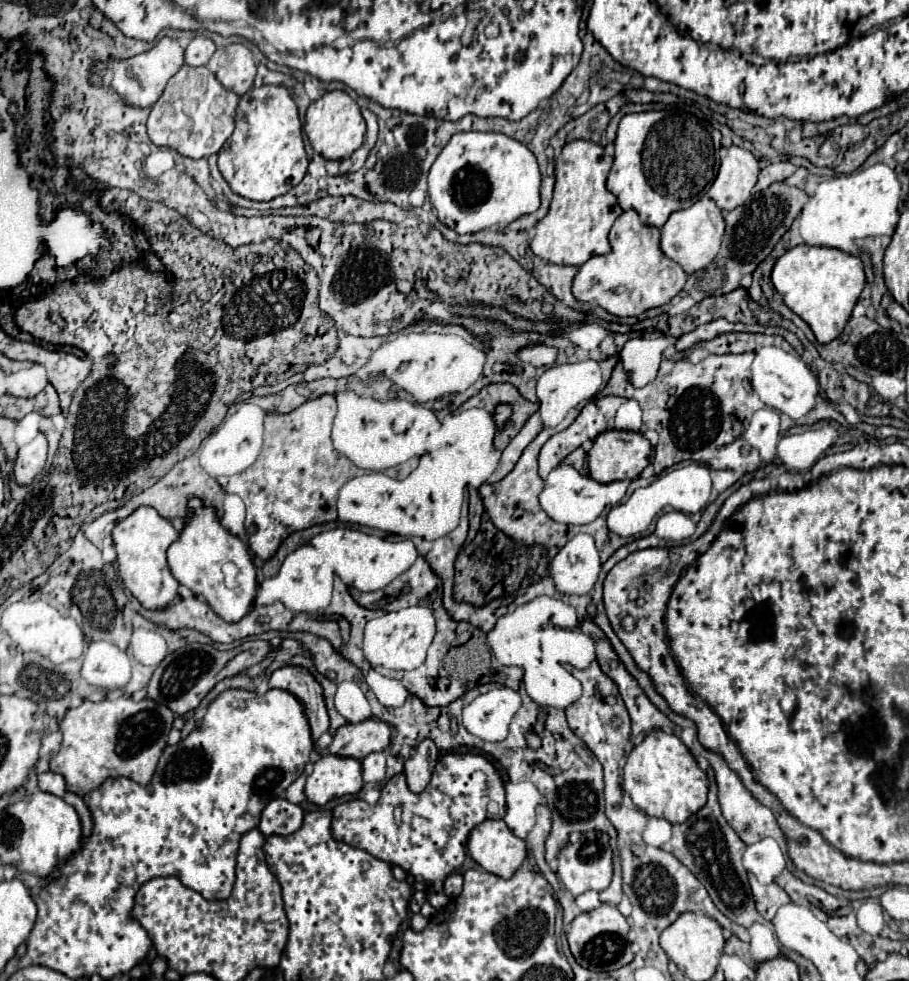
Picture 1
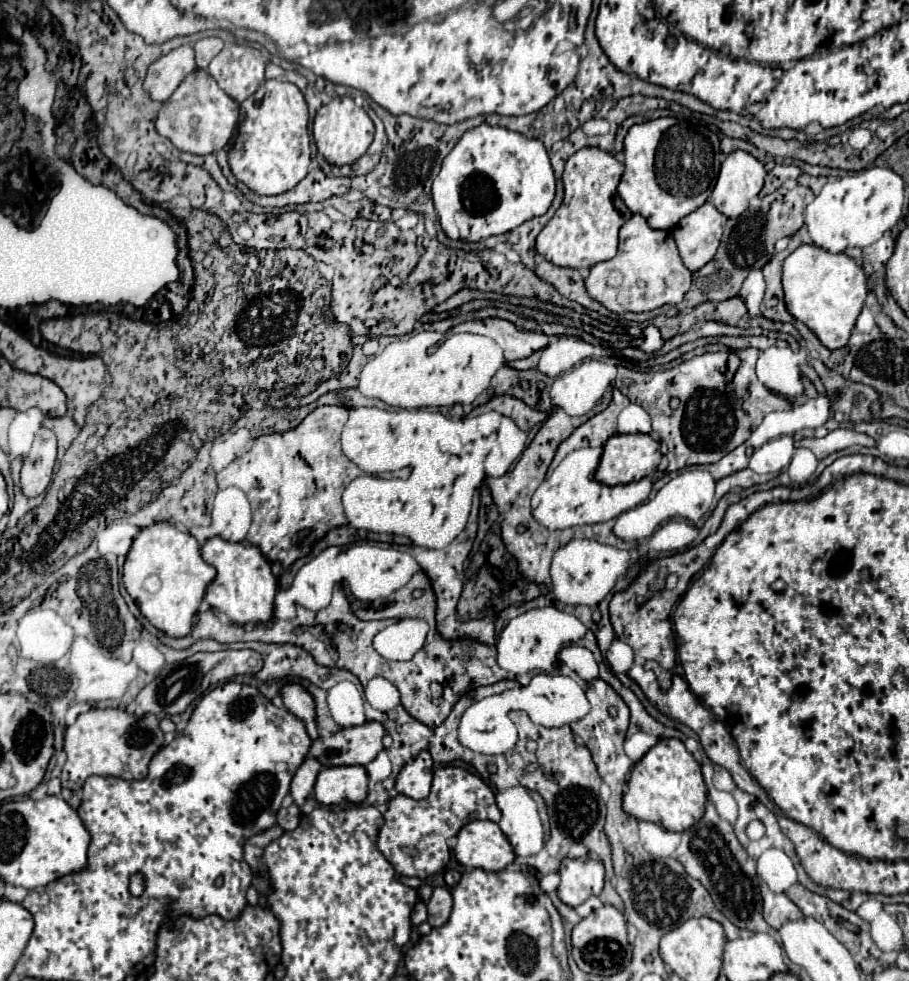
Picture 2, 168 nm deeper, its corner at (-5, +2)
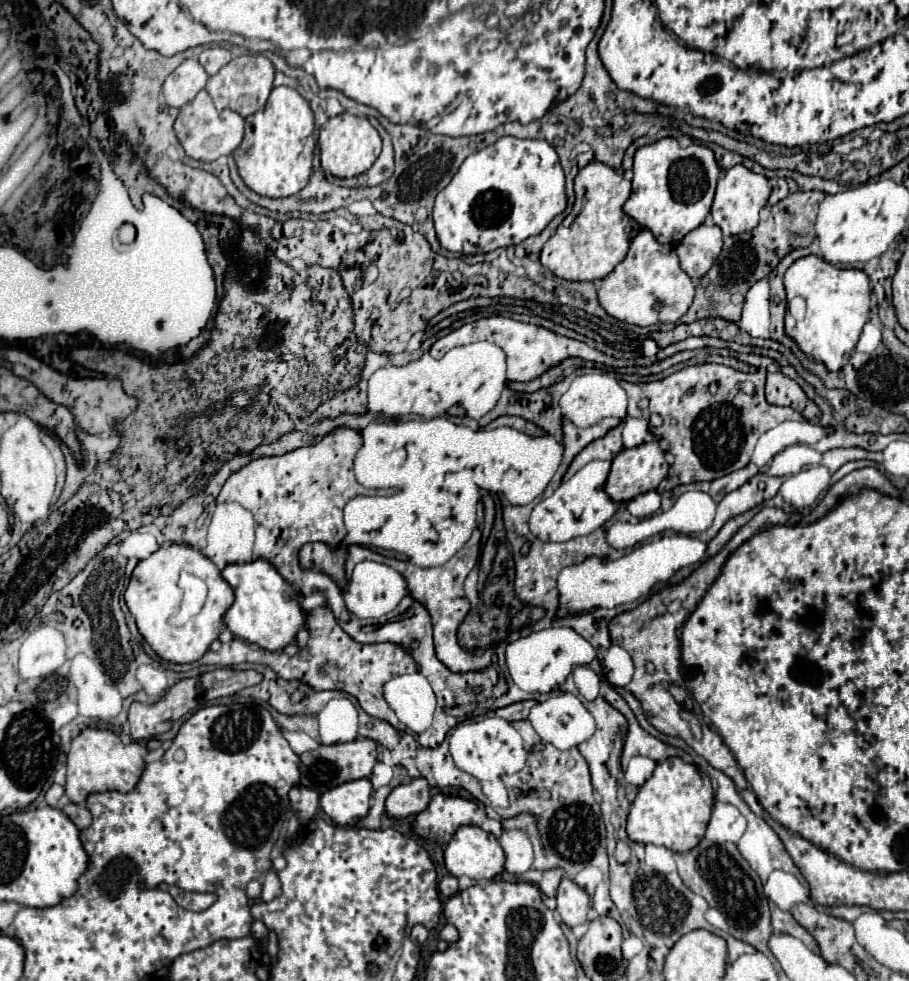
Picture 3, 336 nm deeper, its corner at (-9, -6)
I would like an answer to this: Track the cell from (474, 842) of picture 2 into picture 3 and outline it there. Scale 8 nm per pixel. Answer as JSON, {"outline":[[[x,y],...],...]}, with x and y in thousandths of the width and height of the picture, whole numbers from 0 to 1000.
{"outline":[[[504,843],[504,847],[497,851],[497,855],[493,857],[491,865],[488,865],[488,880],[491,886],[499,892],[499,894],[517,894],[524,898],[530,896],[543,896],[546,892],[550,892],[554,888],[554,867],[550,863],[550,859],[546,857],[543,851],[530,847],[528,843]]]}

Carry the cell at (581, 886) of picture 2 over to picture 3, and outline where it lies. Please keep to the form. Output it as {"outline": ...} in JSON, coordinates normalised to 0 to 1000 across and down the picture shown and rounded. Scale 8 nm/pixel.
{"outline":[[[618,896],[612,912],[612,929],[616,931],[616,937],[627,947],[634,943],[640,943],[647,939],[647,927],[649,927],[649,914],[642,906],[638,906],[631,898]]]}

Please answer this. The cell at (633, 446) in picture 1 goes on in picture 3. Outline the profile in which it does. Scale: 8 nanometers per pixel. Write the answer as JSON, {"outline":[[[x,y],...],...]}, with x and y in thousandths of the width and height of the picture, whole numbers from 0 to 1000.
{"outline":[[[715,450],[715,452],[706,452],[702,456],[695,456],[695,458],[684,458],[675,466],[673,480],[669,484],[664,498],[678,513],[689,513],[693,509],[697,509],[700,505],[722,498],[733,484],[735,484],[735,472],[730,468],[730,460],[726,458],[724,450]]]}

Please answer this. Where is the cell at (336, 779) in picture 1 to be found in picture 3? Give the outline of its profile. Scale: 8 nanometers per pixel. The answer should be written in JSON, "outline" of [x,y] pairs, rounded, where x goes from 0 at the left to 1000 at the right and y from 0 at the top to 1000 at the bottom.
{"outline":[[[392,794],[389,798],[376,798],[352,812],[354,827],[372,841],[387,841],[403,833],[407,825],[409,798],[405,794]]]}

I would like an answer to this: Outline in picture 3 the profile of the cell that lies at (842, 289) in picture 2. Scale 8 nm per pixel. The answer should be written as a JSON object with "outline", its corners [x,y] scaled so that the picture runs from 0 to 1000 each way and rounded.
{"outline":[[[889,260],[869,270],[869,274],[862,280],[862,293],[865,293],[867,303],[880,301],[887,305],[887,323],[882,327],[876,327],[869,319],[865,319],[865,325],[862,325],[865,341],[876,348],[876,352],[887,360],[887,364],[891,364],[893,368],[906,370],[911,378],[924,378],[933,370],[933,366],[944,350],[950,329],[957,325],[957,284],[955,284],[955,280],[946,274],[922,274],[898,260]]]}

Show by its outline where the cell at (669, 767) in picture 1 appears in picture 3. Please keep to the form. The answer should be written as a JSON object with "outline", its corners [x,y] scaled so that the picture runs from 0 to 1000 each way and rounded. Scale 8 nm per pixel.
{"outline":[[[737,772],[724,778],[717,792],[702,804],[691,831],[691,853],[704,861],[717,859],[746,870],[759,867],[772,857],[783,823],[783,798],[772,794],[766,780],[752,778],[748,772]]]}

